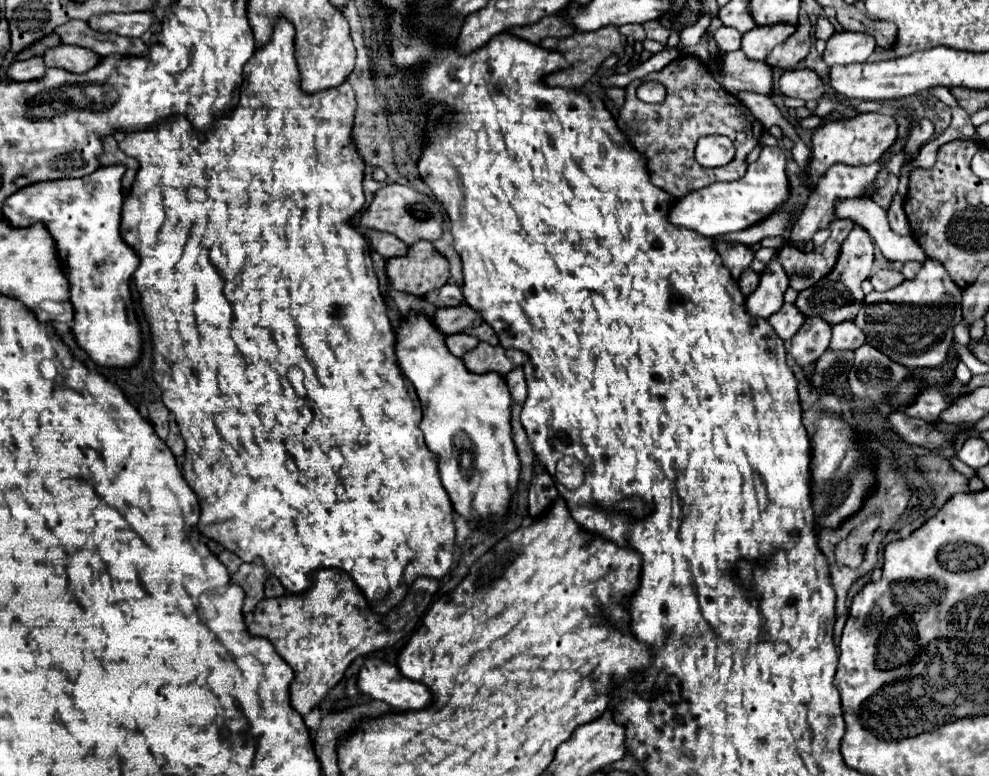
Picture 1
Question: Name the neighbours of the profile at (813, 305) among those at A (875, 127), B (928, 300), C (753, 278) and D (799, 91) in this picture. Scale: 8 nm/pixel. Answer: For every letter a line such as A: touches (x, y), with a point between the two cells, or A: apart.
A: apart
B: touches (859, 307)
C: apart
D: apart

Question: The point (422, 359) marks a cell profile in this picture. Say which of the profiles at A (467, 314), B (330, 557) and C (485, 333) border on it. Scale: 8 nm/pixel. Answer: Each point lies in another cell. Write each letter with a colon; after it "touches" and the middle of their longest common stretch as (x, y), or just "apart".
A: touches (437, 328)
B: touches (420, 421)
C: apart

